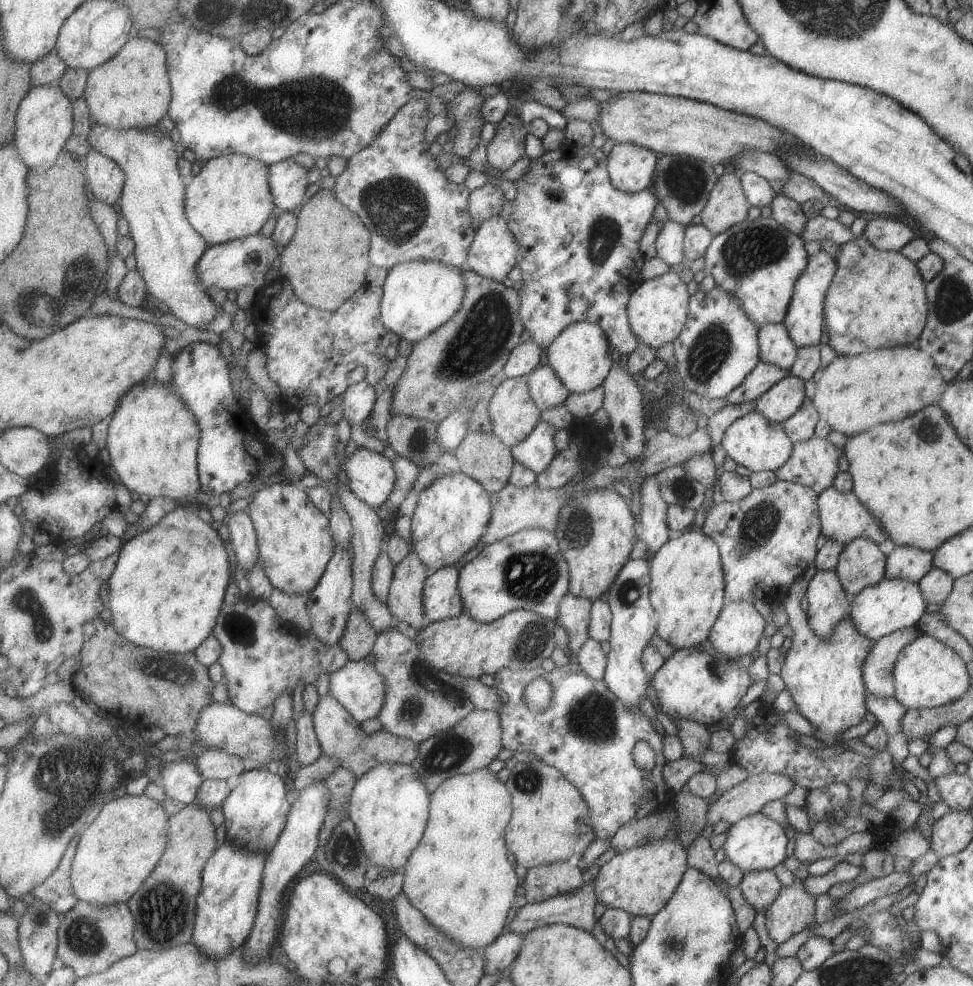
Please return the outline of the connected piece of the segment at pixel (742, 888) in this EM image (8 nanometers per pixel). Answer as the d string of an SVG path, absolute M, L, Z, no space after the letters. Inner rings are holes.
M772 869L759 870L754 872L745 872L738 890L742 898L756 912L765 911L765 908L777 898L779 894L779 880Z

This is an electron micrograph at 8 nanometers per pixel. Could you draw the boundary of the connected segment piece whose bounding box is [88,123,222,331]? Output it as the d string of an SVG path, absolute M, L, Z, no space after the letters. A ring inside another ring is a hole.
M92 123L88 141L92 148L113 158L126 172L126 186L123 192L122 215L130 227L130 236L135 243L136 264L138 272L144 277L149 294L167 307L182 327L204 329L209 322L220 316L220 305L208 294L208 289L198 276L201 258L210 249L201 234L191 225L186 214L187 183L181 175L178 161L181 157L175 152L175 142L170 133L160 125L143 130L113 130L103 124Z

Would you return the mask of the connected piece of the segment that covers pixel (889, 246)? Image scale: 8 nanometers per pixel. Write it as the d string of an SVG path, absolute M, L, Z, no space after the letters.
M873 218L865 224L862 235L877 250L899 251L914 238L911 228L903 221L899 218Z

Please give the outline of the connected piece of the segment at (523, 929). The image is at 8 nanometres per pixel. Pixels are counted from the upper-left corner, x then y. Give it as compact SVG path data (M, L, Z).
M587 878L587 880L583 882L583 886L577 888L577 890L571 890L571 892L567 892L567 894L559 894L559 896L555 896L555 898L551 898L546 902L536 904L527 903L524 907L521 907L516 917L509 924L509 931L525 936L529 934L529 932L543 928L543 926L565 924L591 933L596 922L593 914L596 902L598 901L594 894L594 880Z

